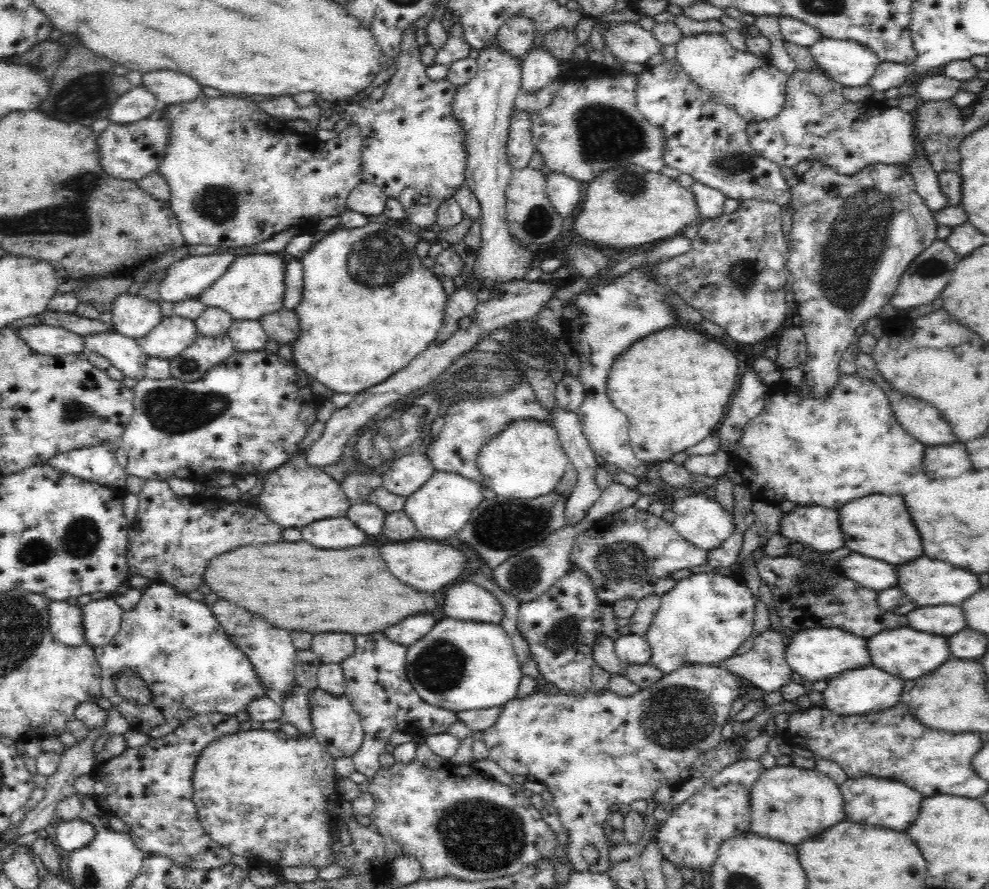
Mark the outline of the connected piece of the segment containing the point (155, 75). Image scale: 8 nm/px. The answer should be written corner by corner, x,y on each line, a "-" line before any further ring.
168,70
144,74
142,86
158,99
156,105
158,111
162,111
165,105
194,100
194,96
201,94
201,86
198,86
194,78

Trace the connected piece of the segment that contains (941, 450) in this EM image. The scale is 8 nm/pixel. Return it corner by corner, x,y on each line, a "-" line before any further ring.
936,444
924,450
924,470
932,480
944,476
958,476
964,470
970,470
970,460
964,444

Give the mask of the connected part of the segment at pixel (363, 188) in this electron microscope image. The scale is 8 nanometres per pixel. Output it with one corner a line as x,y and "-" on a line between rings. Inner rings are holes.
360,183
347,198
347,207
366,216
383,214
387,196
379,186

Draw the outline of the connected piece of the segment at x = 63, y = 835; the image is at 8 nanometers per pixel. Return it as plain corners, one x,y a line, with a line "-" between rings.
76,818
58,822
55,834
56,844
72,852
84,848
95,837
95,828
88,821

